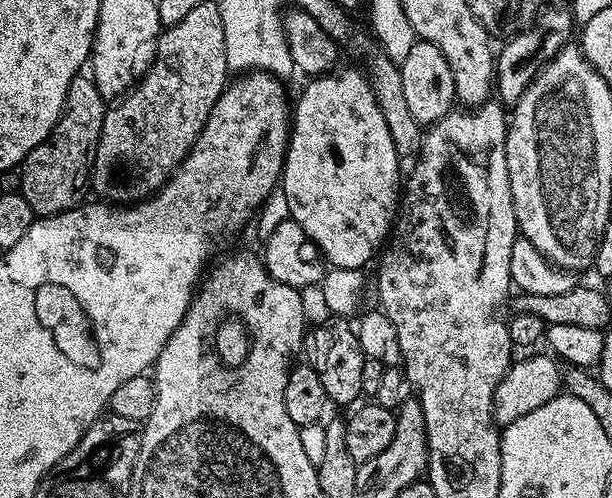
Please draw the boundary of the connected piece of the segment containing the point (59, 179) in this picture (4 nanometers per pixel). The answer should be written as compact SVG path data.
M76 76L69 84L69 92L65 92L65 104L57 124L49 132L49 136L29 156L25 156L19 170L21 178L21 192L25 200L29 200L29 208L37 216L60 214L66 210L73 210L84 201L83 189L86 191L91 177L91 165L97 152L97 140L101 136L101 124L105 120L109 106L97 92L97 84L90 76Z

